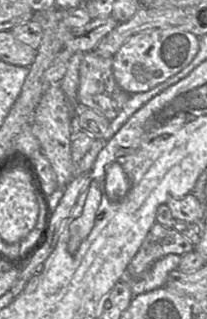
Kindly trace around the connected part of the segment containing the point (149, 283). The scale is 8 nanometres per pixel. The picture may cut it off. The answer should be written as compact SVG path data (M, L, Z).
M169 254L161 258L143 279L133 279L126 269L120 280L128 283L133 296L159 289L165 286L169 273L178 268L181 256Z

